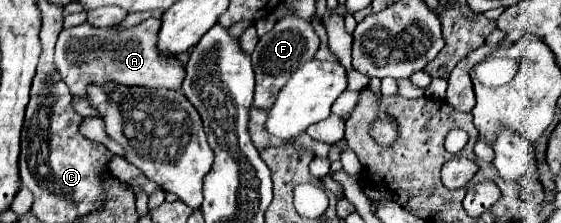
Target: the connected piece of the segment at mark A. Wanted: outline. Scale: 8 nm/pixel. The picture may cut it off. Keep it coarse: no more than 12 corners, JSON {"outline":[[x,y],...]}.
{"outline":[[159,19],[63,29],[55,65],[75,97],[89,85],[179,89],[157,51]]}

